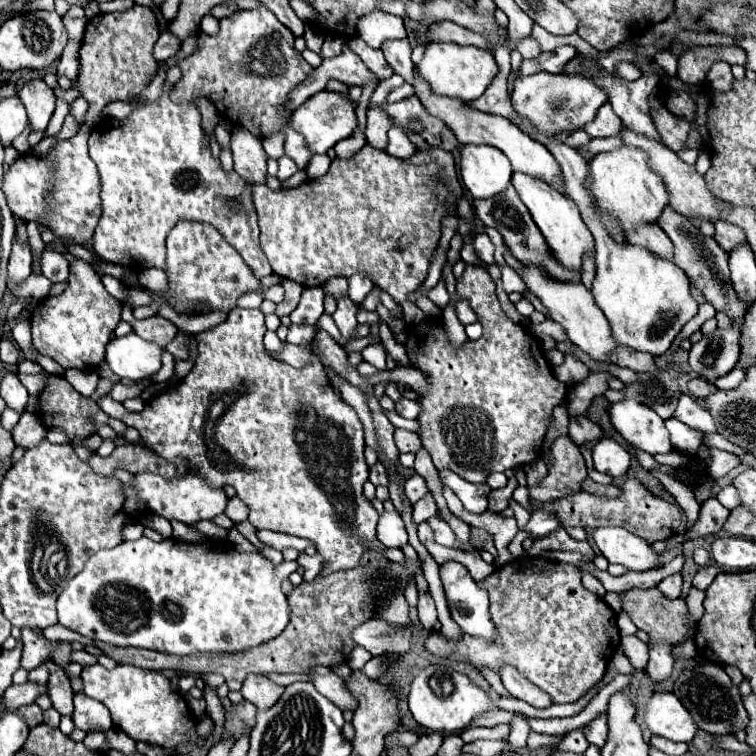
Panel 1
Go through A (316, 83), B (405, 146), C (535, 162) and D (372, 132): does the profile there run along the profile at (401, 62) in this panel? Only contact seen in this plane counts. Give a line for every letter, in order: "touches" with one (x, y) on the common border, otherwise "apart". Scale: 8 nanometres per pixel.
A: apart
B: apart
C: touches (412, 75)
D: apart

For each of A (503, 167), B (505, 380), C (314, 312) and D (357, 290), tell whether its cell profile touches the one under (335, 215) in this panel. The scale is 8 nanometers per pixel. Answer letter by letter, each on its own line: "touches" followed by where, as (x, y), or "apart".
A: touches (459, 178)
B: touches (417, 323)
C: touches (312, 286)
D: touches (364, 275)

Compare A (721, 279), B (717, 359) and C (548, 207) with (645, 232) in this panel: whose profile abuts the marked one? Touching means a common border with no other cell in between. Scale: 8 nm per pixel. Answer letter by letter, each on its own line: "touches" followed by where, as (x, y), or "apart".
A: touches (668, 239)
B: apart
C: apart

